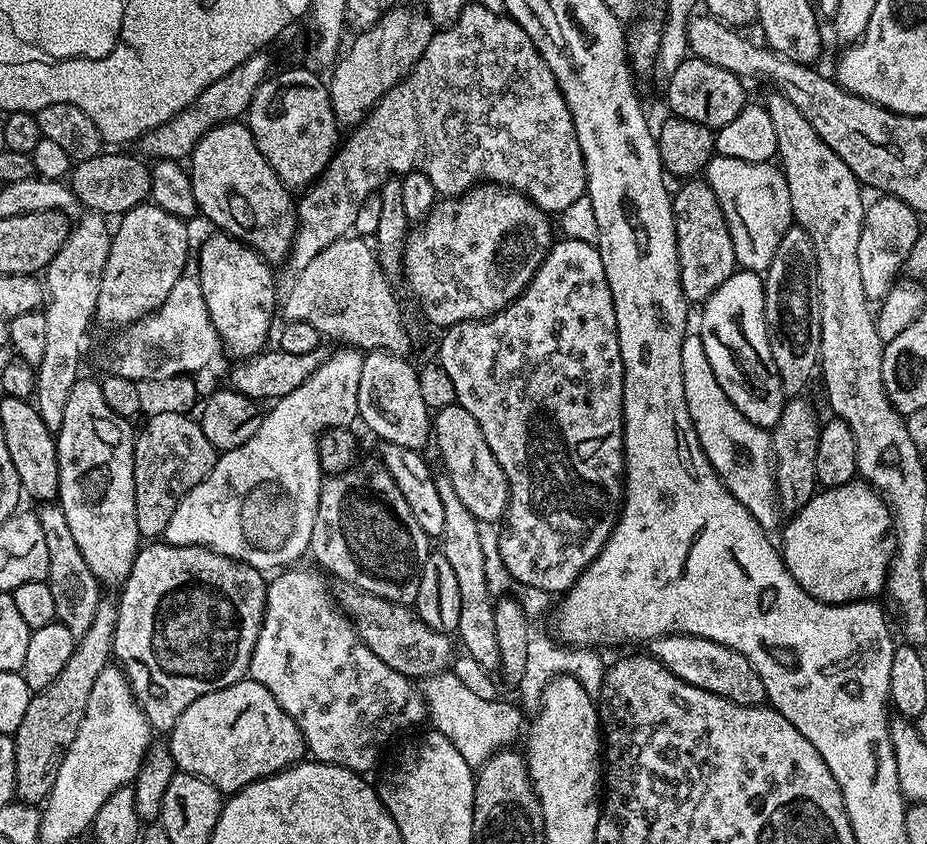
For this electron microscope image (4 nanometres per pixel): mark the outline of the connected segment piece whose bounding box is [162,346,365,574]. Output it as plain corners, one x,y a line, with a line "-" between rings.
351,346
337,349
333,356
329,355
319,364
302,386
298,386
298,390
290,390
290,394
275,401
269,407
272,409
261,415
258,434
254,434
254,438
242,442
242,446
234,450
217,455
216,464
207,478
186,493
178,502
174,514
170,514
163,543
211,548
265,574
295,565
299,561
296,559
309,551
308,543
314,530
322,483
316,441
325,428
348,428
351,420
355,421
358,416
358,382
362,379
365,353

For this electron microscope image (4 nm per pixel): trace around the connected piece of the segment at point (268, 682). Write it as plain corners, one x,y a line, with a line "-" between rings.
289,567
267,581
264,621
258,630
258,642
248,671
251,679
266,686
266,690
274,694
278,706
294,718
305,749
311,755
313,752
319,763
337,764
351,772
368,774
392,736
425,723
428,705
424,703
421,689
417,685
415,688
409,677
398,674
398,670
390,670
370,646
362,643
355,624
341,612
330,588
328,592
329,581
319,571
300,567

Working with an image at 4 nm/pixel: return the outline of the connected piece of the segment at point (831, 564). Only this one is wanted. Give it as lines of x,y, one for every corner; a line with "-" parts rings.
853,482
851,484
843,484
837,488
826,488
817,491
816,495
810,498
810,502
806,502
806,506
802,506
800,512
795,513
791,517
792,520
788,525
785,523
784,528
784,544
782,543
782,555
784,565
790,570
790,574
794,578
794,582
798,582
798,586
802,586
802,590
806,590
816,600
821,600
823,604
851,604
853,600
862,600
865,597
876,598
885,591
886,581
888,578
888,568
892,565
892,553
894,551
894,521
892,519
892,510
884,502
884,497
867,482

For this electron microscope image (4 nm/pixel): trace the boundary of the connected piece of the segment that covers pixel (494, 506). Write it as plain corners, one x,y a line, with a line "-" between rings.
449,402
437,412
435,409
430,420
430,432
440,451
440,460
444,463
443,475
450,478
462,506
466,506
466,510
470,510
470,514
474,514
474,518
481,524
503,521
504,512
508,508
506,474
502,466
498,466
498,458
494,458
494,450
490,450
482,434
482,426
478,426
470,410
455,402

